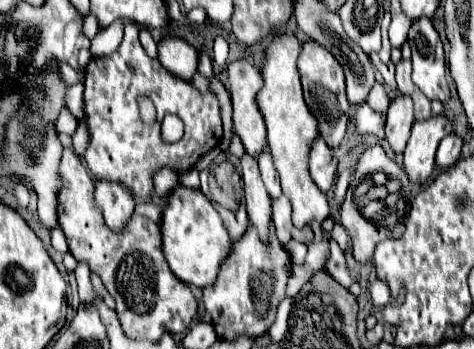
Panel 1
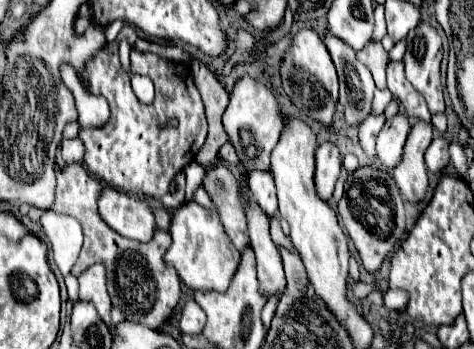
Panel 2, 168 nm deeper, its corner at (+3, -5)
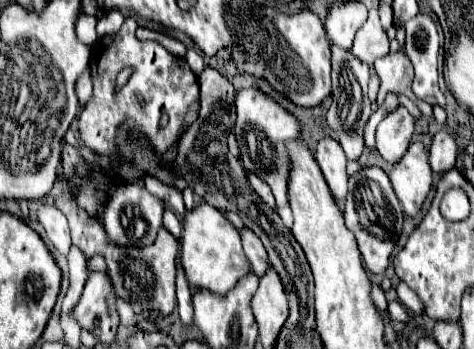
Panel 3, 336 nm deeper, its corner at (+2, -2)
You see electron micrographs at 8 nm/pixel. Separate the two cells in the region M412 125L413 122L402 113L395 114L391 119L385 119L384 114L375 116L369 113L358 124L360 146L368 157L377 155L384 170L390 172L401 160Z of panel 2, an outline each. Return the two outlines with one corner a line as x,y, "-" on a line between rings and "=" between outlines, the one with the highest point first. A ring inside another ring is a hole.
369,113
367,118
358,124
358,139
360,146
362,146
362,150
366,152
368,157
374,157
376,155
377,135
381,132
385,121
384,114
375,116
375,114
=
402,113
386,119
376,139
376,155
384,170
390,172
399,164
412,125
413,122

